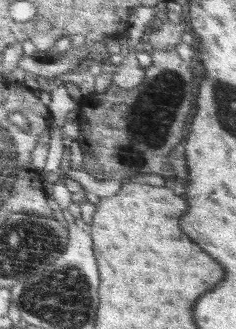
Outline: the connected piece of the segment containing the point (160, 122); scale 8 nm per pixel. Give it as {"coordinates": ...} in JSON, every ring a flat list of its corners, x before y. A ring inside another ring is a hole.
{"coordinates":[[175,48,169,51,154,49,151,56,152,64,144,68,144,81,131,89,119,88,112,83,103,93,103,105,101,105,101,93,95,93,97,105,90,109,77,95,78,116,73,121,81,127,82,131,82,135,77,139,82,149,82,168,95,179,117,180,124,183,123,179,147,175,145,161,155,163,155,167,161,167,167,161,170,151,183,139,183,125,191,115,191,101,193,101,193,93,191,93,193,83,191,83,189,67,185,61,181,61]]}

